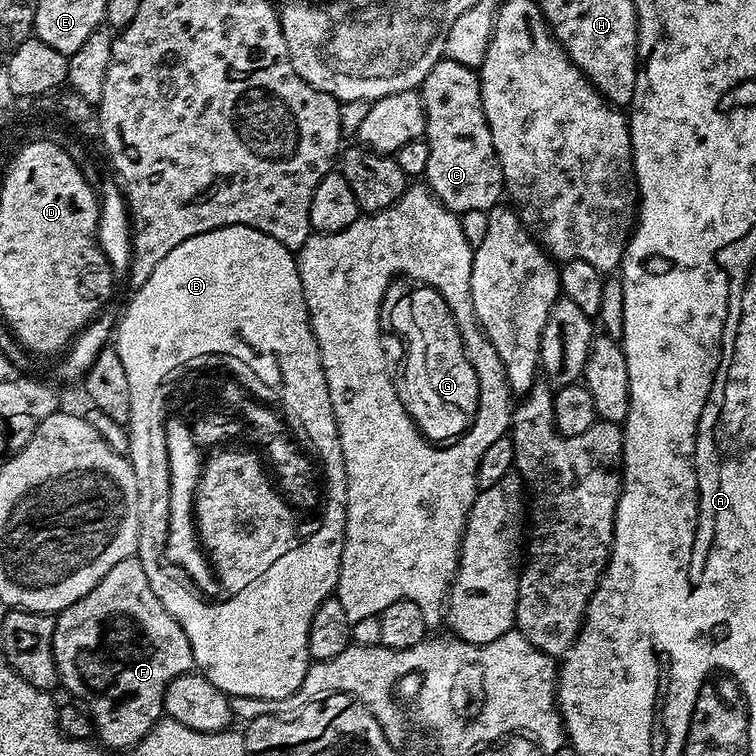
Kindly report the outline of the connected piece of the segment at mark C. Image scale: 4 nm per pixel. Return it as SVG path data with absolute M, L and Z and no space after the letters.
M441 58L432 67L430 74L426 74L418 91L424 103L423 139L427 140L430 146L430 159L426 161L423 179L432 195L440 201L442 206L446 206L457 214L470 210L487 212L488 209L501 203L504 192L504 175L496 157L490 126L486 122L479 75L473 69L462 66L462 62Z

